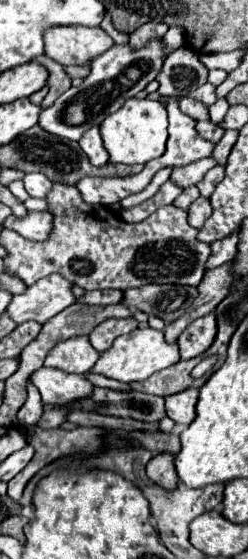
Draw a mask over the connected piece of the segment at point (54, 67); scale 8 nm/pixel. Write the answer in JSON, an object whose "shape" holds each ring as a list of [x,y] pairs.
{"shape":[[[48,55],[36,57],[36,63],[44,65],[46,71],[48,71],[48,87],[50,87],[50,91],[48,91],[48,95],[44,97],[44,101],[40,103],[40,107],[46,109],[46,107],[50,107],[50,105],[70,87],[70,79],[66,77],[64,69],[62,69],[58,63],[54,63]]]}

